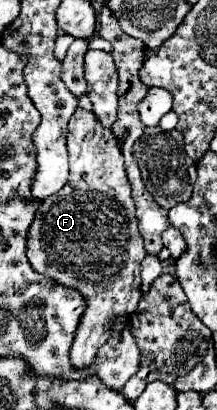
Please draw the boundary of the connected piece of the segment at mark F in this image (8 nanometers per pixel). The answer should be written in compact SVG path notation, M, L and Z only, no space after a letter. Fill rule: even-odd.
M77 108L69 120L67 148L71 168L69 180L63 190L59 190L59 198L43 200L43 204L35 212L35 220L27 232L27 258L35 272L49 276L61 286L75 288L85 298L87 308L75 332L69 358L75 370L87 370L93 364L99 348L111 338L115 318L131 316L137 310L141 298L141 262L147 252L137 228L135 202L131 198L131 186L125 176L123 154L113 132L105 128L91 110Z

